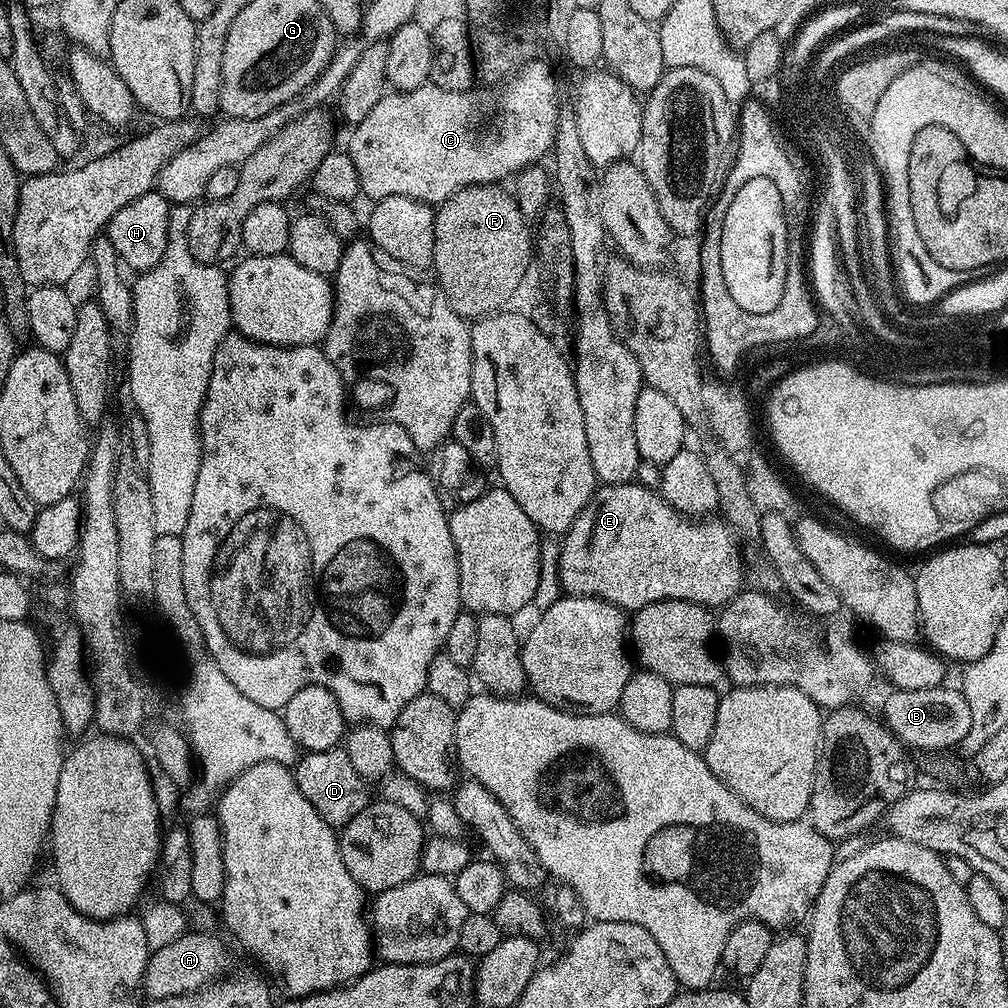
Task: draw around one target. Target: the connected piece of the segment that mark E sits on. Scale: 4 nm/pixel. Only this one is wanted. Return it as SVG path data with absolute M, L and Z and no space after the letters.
M629 482L597 487L578 518L563 533L559 575L565 593L597 596L619 608L635 610L663 600L689 600L705 606L723 606L741 591L746 580L746 568L742 563L741 541L723 519L704 518L697 522L667 504L659 491Z

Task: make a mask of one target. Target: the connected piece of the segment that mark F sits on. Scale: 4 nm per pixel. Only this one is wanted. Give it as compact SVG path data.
M467 184L466 187L459 188L459 190L457 190L457 192L453 194L453 196L443 200L443 202L441 202L440 205L435 209L436 221L434 222L434 258L432 259L432 268L434 269L434 279L436 283L439 284L440 289L443 290L444 293L446 294L446 298L450 302L450 306L453 308L453 310L455 310L455 312L457 312L459 316L462 316L465 318L479 318L481 316L490 316L494 312L501 311L501 309L503 309L505 305L507 305L504 303L506 303L507 300L510 299L511 296L514 295L515 292L519 290L520 283L523 282L524 275L526 275L528 272L528 263L530 262L533 263L533 260L534 260L534 240L533 240L533 237L530 235L530 228L528 232L529 221L522 214L522 210L520 209L519 204L517 204L516 202L515 195L508 193L508 196L507 196L507 194L504 193L502 189L503 187L501 187L500 184Z

